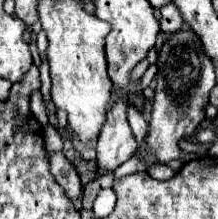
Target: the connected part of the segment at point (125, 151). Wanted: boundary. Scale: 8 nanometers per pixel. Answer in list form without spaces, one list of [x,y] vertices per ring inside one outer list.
[[[119,98],[107,112],[105,126],[97,142],[97,162],[101,174],[115,170],[119,164],[127,162],[137,152],[137,142],[133,140],[127,122],[127,106],[129,100]]]

